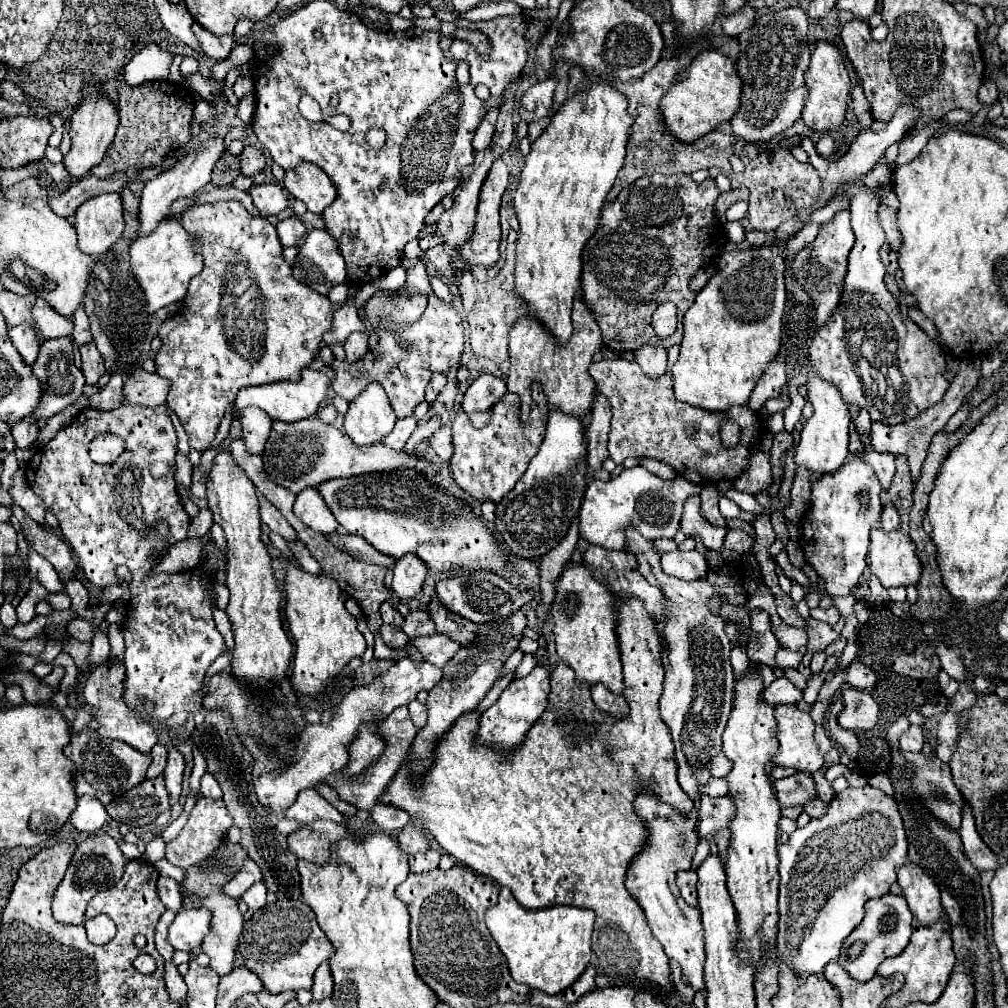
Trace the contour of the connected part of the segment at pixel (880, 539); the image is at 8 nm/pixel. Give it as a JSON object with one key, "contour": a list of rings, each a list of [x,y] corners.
{"contour":[[[872,529],[872,533],[870,533],[870,571],[880,579],[884,589],[916,585],[922,575],[922,561],[916,553],[916,545],[910,539],[910,535],[902,533],[900,529],[896,529],[892,533]]]}

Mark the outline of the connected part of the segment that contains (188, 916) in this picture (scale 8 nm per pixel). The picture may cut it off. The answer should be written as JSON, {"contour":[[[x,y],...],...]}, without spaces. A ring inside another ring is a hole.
{"contour":[[[180,909],[168,929],[168,943],[178,951],[190,953],[194,947],[202,945],[204,935],[208,935],[208,927],[210,927],[208,911]]]}

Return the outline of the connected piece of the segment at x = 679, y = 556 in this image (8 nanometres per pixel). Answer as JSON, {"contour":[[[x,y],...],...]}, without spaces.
{"contour":[[[692,549],[692,551],[670,551],[662,555],[662,569],[668,575],[674,575],[684,581],[696,581],[704,579],[708,573],[708,561],[706,557]]]}

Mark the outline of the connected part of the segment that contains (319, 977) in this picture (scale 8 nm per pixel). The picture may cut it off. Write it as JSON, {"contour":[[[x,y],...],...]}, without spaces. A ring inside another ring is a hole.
{"contour":[[[320,963],[320,967],[314,973],[314,985],[312,985],[312,995],[316,1001],[322,1001],[332,995],[332,973],[328,963]]]}

